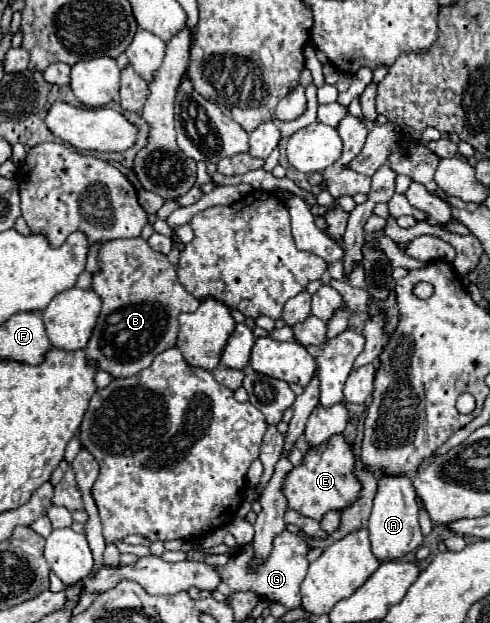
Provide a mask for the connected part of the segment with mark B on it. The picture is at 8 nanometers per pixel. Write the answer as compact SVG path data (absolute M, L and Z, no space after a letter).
M144 238L106 242L100 248L98 264L100 264L100 272L92 276L92 290L102 298L102 312L98 316L98 324L84 352L90 362L96 362L98 370L104 370L114 378L134 376L140 370L148 368L158 354L176 346L178 316L182 312L194 312L200 306L200 302L184 290L184 286L176 276L176 266L170 264L166 254L152 250Z

